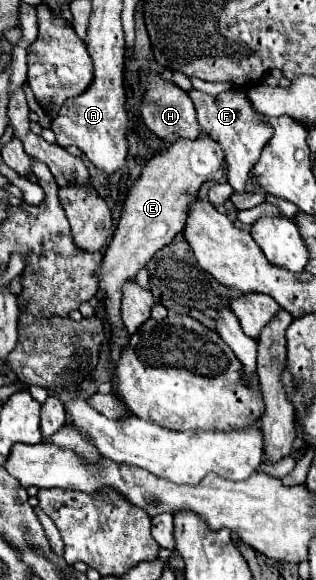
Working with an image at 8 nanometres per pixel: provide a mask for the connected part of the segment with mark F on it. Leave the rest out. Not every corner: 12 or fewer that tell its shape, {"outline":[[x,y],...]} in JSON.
{"outline":[[191,89],[201,131],[243,193],[271,137],[241,91]]}

